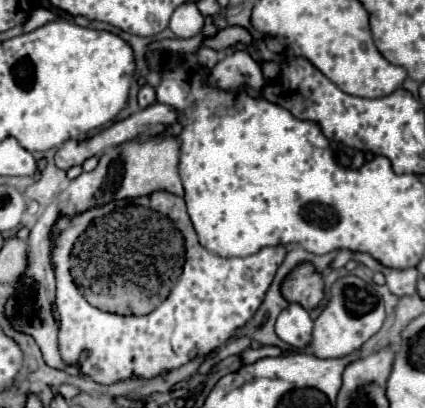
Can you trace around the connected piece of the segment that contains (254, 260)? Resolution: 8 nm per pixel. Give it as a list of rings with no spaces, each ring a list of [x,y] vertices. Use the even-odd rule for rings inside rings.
[[[158,190],[152,192],[150,196],[140,196],[134,198],[134,204],[126,198],[126,200],[112,200],[86,212],[80,212],[76,216],[60,216],[56,220],[56,224],[52,226],[52,266],[54,266],[54,276],[56,276],[56,310],[60,314],[60,330],[58,330],[58,344],[60,344],[60,354],[62,360],[78,366],[82,374],[90,376],[94,382],[98,384],[116,384],[120,380],[138,376],[138,378],[156,378],[164,372],[176,370],[184,364],[188,364],[194,358],[202,358],[208,356],[210,352],[218,350],[220,346],[224,346],[238,328],[246,326],[252,316],[256,314],[256,310],[260,308],[264,294],[278,270],[278,266],[282,264],[284,256],[286,256],[286,248],[284,246],[270,246],[270,248],[262,248],[260,252],[246,256],[246,258],[222,258],[216,256],[212,252],[208,252],[204,246],[200,246],[198,236],[194,232],[194,226],[190,222],[190,216],[186,212],[186,204],[182,204],[182,236],[184,236],[184,244],[186,249],[186,262],[184,262],[184,270],[182,276],[178,278],[174,292],[170,292],[170,296],[150,314],[146,316],[110,316],[108,312],[98,312],[94,308],[90,308],[90,304],[84,300],[84,296],[78,292],[76,284],[74,284],[72,275],[70,274],[70,250],[74,246],[74,240],[88,228],[94,218],[98,220],[130,220],[130,224],[138,224],[138,220],[150,220],[150,228],[166,228],[166,224],[170,224],[170,228],[176,228],[176,224],[168,218],[170,216],[170,208],[174,208],[174,204],[178,204],[178,196]],[[82,354],[88,354],[86,358],[82,358]]]

